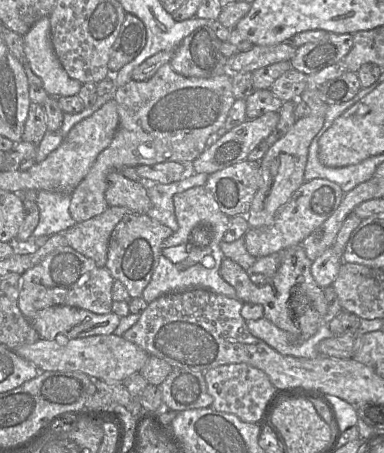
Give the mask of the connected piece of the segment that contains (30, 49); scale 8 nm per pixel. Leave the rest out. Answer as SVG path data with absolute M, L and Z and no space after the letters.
M49 16L37 21L23 36L23 47L26 59L31 70L42 80L42 87L49 96L75 96L79 93L82 84L80 81L71 78L59 62L51 43L51 29Z

